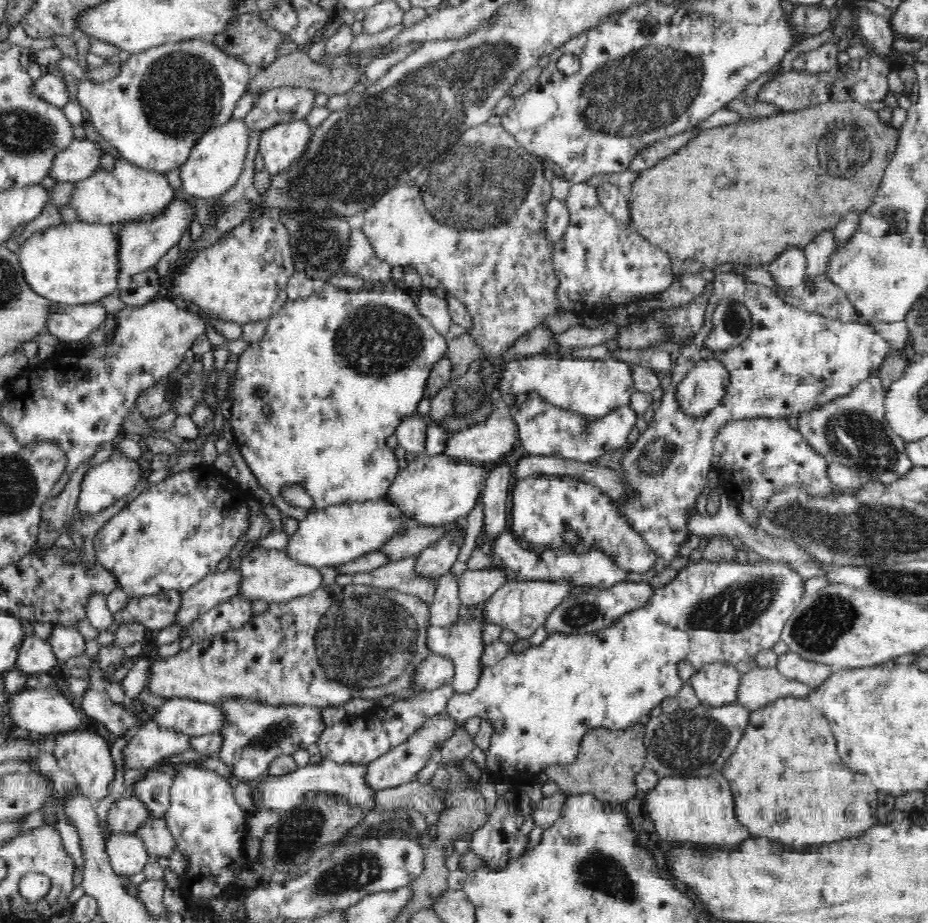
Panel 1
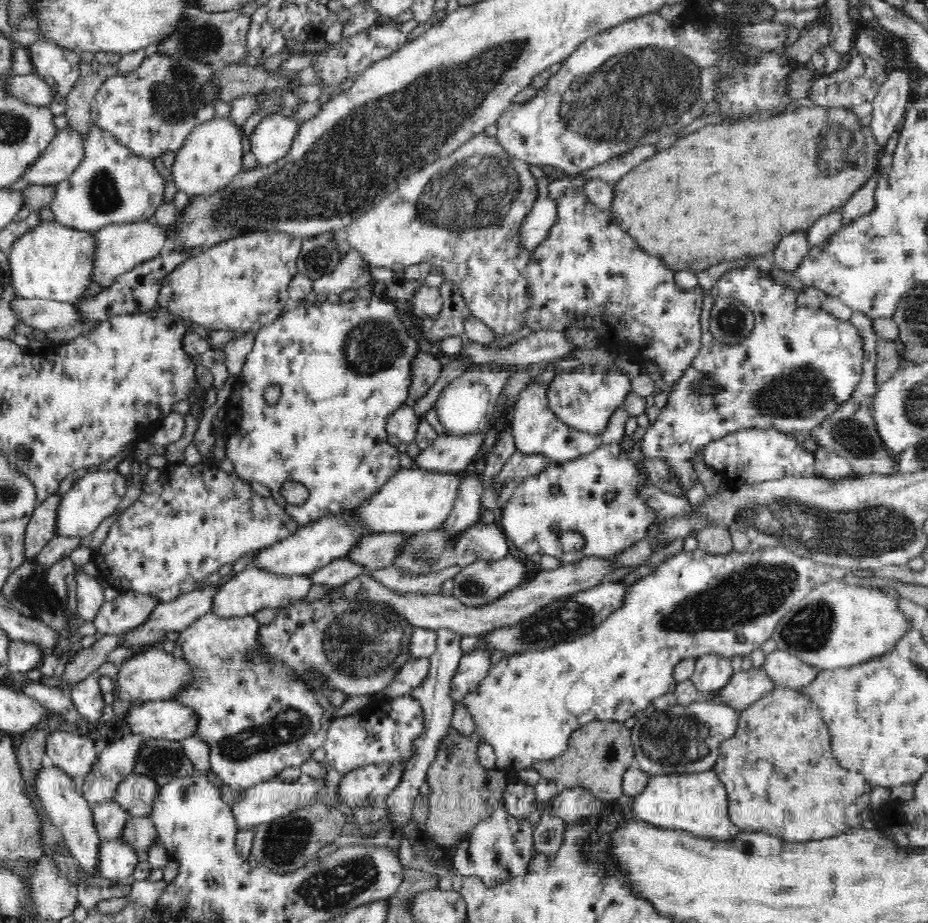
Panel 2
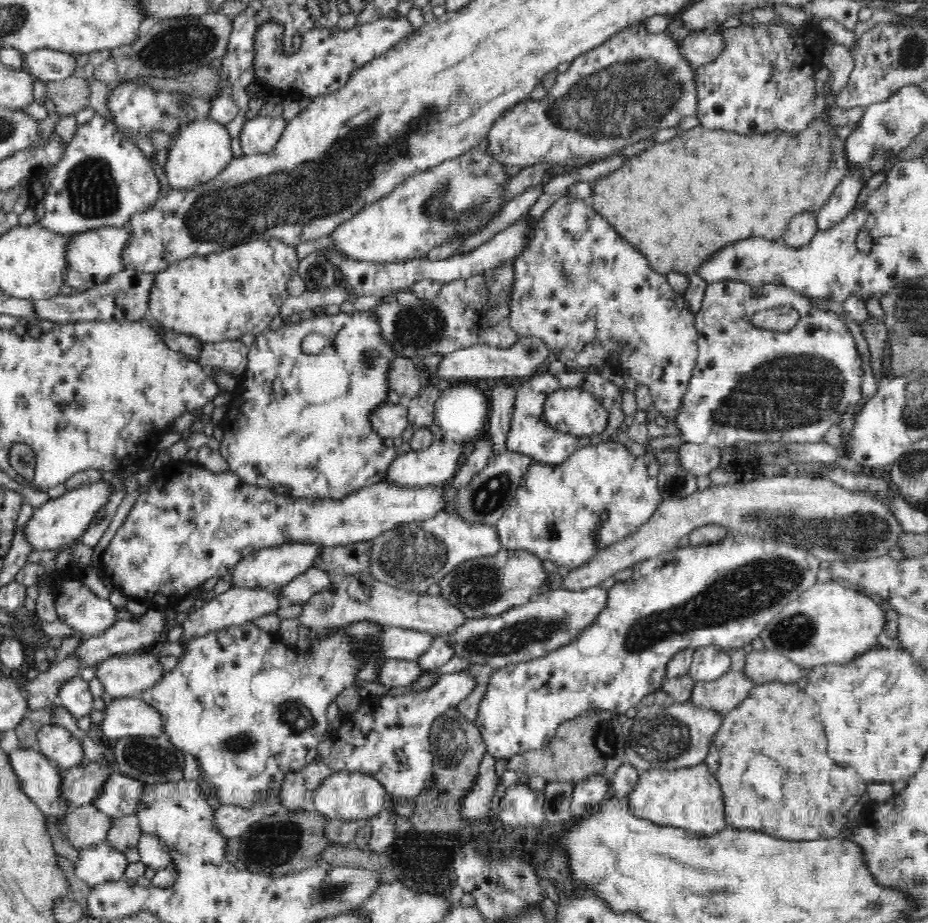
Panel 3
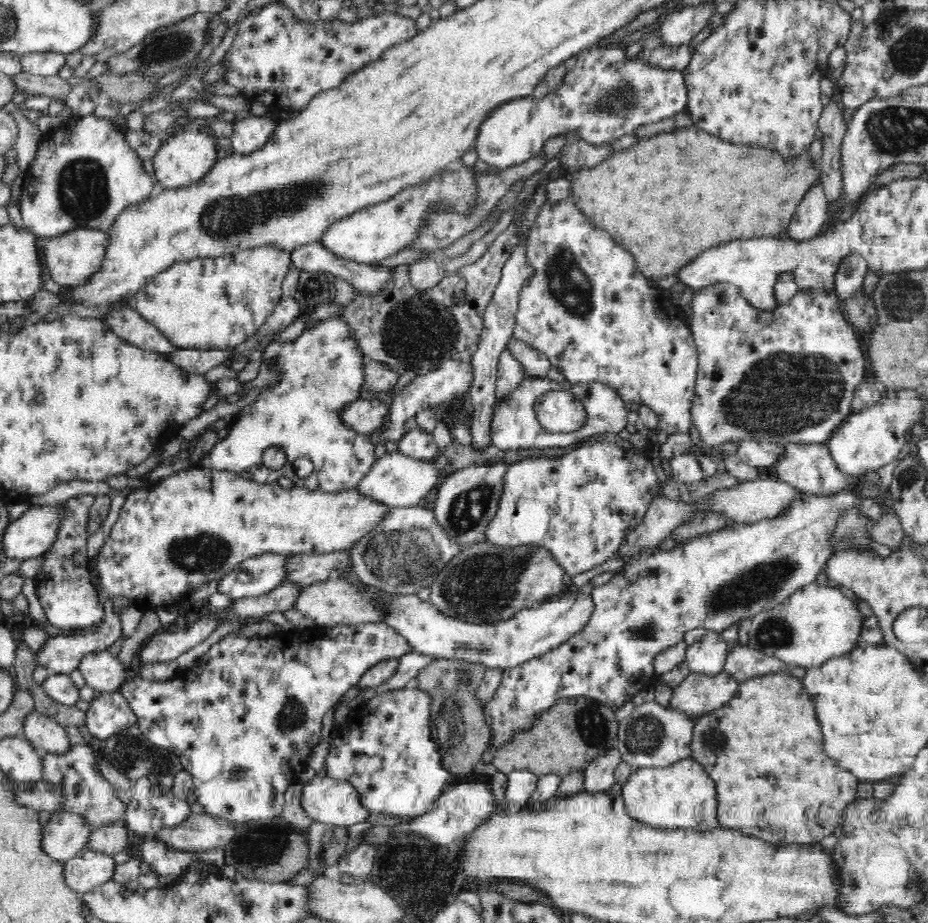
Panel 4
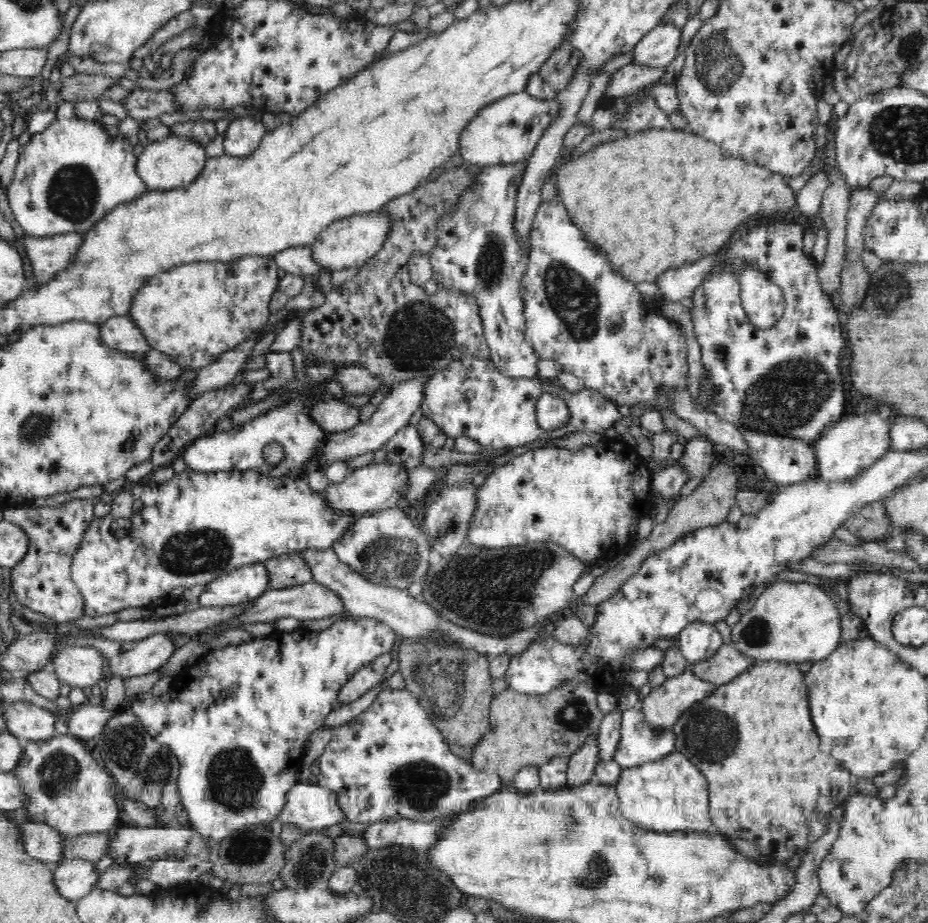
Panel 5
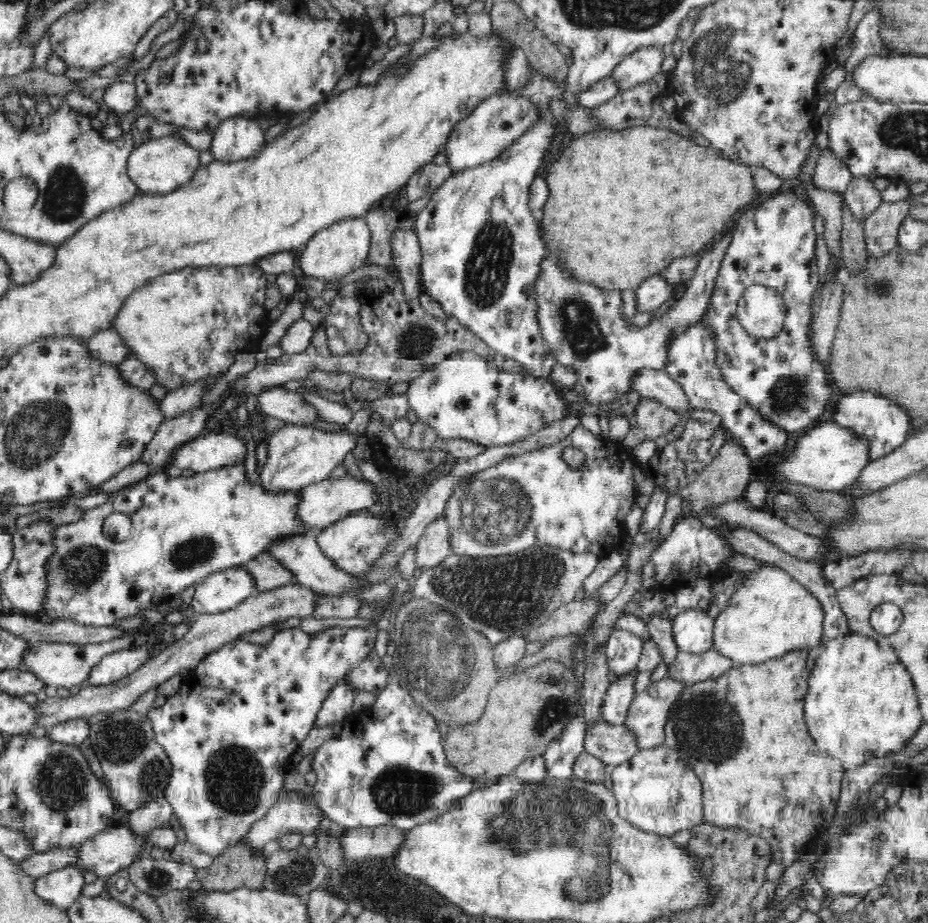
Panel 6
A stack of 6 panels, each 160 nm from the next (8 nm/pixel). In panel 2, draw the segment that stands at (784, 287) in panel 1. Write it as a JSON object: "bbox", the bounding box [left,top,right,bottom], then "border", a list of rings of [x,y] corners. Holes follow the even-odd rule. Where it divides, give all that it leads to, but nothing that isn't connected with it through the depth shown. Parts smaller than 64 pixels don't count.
{"bbox":[773,232,809,274],"border":[[[794,232],[784,236],[784,240],[773,250],[774,268],[796,274],[808,256],[809,247],[806,235],[807,233]]]}

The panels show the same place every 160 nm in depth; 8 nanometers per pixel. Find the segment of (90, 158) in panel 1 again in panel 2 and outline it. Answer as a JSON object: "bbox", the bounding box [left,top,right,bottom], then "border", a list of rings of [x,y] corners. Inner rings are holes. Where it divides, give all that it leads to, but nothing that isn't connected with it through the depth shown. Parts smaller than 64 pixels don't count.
{"bbox":[22,128,86,185],"border":[[[72,128],[59,130],[44,154],[30,166],[22,180],[32,185],[58,185],[68,180],[86,154],[84,138]]]}

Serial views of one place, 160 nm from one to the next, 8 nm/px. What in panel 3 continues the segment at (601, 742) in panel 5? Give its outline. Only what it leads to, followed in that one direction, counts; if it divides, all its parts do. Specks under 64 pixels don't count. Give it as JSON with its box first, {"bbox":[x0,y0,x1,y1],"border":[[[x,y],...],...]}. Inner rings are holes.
{"bbox":[569,776,607,817],"border":[[[590,776],[589,779],[573,785],[569,806],[572,817],[590,815],[607,798],[607,790],[607,781],[601,776]]]}

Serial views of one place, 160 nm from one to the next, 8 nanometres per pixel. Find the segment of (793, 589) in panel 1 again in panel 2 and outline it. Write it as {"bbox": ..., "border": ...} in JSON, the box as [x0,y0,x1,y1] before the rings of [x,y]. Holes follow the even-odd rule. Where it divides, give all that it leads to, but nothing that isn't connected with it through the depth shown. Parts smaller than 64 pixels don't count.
{"bbox":[456,546,826,772],"border":[[[752,546],[743,552],[732,550],[730,554],[706,554],[699,548],[692,551],[684,551],[672,555],[659,566],[652,574],[640,578],[634,584],[630,585],[629,594],[626,595],[625,603],[622,604],[616,612],[613,612],[600,626],[594,628],[591,633],[571,641],[562,641],[560,644],[550,645],[548,648],[534,649],[530,652],[504,654],[497,664],[492,664],[488,675],[480,681],[478,688],[462,700],[458,700],[456,707],[466,710],[466,713],[472,716],[475,723],[475,735],[493,747],[496,754],[496,768],[499,770],[512,770],[524,772],[530,770],[535,765],[542,762],[551,762],[558,759],[568,751],[571,736],[573,733],[595,721],[607,721],[610,723],[624,723],[629,718],[641,718],[642,712],[653,704],[653,699],[667,693],[675,693],[678,681],[674,677],[674,666],[682,660],[688,658],[701,659],[702,656],[720,655],[724,658],[734,658],[734,656],[746,656],[754,650],[762,648],[762,644],[772,637],[780,619],[792,608],[798,604],[813,588],[816,588],[821,582],[826,580],[824,575],[825,567],[814,559],[796,556],[793,552],[778,546]]]}

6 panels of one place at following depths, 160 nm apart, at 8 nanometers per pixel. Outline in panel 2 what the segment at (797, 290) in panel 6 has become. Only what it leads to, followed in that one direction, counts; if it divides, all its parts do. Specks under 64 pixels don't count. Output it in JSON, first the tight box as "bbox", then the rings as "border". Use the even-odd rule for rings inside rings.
{"bbox":[640,268,865,492],"border":[[[740,268],[720,276],[703,300],[702,334],[708,336],[702,336],[700,349],[692,359],[693,363],[685,368],[680,378],[668,388],[668,402],[652,425],[648,426],[640,441],[644,458],[663,458],[669,476],[672,476],[683,492],[690,490],[699,481],[696,462],[702,460],[702,450],[706,444],[743,428],[777,428],[789,434],[801,430],[810,432],[825,416],[831,415],[840,403],[848,400],[861,381],[865,341],[858,328],[850,321],[838,320],[823,310],[798,306],[796,294],[792,290],[778,290],[766,296],[766,277],[769,276],[762,270],[754,268]],[[718,297],[738,298],[755,314],[753,332],[745,342],[733,346],[714,343],[714,337],[708,332],[708,318],[711,317],[714,299]],[[704,378],[709,378],[721,386],[717,394],[700,393],[692,389],[696,380]]]}

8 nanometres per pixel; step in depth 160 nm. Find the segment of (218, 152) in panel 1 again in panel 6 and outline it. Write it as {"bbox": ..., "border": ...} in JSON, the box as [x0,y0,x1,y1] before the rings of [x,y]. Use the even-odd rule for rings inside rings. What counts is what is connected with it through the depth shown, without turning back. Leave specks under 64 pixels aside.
{"bbox":[128,136,199,195],"border":[[[162,136],[148,139],[134,148],[128,159],[128,175],[138,185],[140,192],[166,195],[190,182],[199,167],[199,162],[198,150],[182,138]]]}

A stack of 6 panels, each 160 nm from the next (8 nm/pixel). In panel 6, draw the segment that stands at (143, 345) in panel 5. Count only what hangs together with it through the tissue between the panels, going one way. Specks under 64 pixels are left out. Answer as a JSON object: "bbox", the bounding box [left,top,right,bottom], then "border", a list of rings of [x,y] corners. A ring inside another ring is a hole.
{"bbox":[89,326,132,364],"border":[[[114,326],[94,334],[89,339],[89,348],[95,357],[106,362],[120,364],[132,357],[132,349]]]}

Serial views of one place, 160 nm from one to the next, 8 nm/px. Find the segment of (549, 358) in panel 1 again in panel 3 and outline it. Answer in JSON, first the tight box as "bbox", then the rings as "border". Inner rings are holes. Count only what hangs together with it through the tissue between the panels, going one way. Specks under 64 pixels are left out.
{"bbox":[543,387,610,437],"border":[[[582,387],[565,388],[549,395],[543,420],[560,432],[583,437],[604,432],[610,413],[593,392]]]}

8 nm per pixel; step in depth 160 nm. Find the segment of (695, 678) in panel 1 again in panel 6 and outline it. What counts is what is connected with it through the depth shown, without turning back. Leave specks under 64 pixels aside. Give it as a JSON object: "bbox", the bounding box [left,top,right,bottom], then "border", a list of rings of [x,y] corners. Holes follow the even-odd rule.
{"bbox":[671,610,714,654],"border":[[[687,610],[671,623],[674,640],[682,652],[702,654],[714,647],[714,619],[708,613]]]}

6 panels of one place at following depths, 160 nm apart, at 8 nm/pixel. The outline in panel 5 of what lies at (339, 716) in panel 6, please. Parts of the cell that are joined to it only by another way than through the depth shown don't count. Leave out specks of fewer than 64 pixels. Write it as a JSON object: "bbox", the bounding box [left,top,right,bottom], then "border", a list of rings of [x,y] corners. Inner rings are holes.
{"bbox":[336,653,392,706],"border":[[[386,653],[378,656],[368,666],[361,668],[356,675],[342,688],[336,701],[337,706],[354,702],[362,694],[366,694],[374,686],[377,686],[381,680],[384,680],[384,674],[388,672],[388,666],[392,664],[392,654]]]}

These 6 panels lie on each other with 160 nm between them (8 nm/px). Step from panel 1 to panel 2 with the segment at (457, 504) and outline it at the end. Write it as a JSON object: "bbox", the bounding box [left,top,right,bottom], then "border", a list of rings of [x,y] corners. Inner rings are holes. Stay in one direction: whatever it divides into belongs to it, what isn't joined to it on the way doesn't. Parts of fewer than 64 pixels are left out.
{"bbox":[350,467,465,532],"border":[[[418,467],[400,469],[393,478],[366,504],[350,511],[360,517],[370,532],[427,532],[443,528],[458,498],[465,476]]]}

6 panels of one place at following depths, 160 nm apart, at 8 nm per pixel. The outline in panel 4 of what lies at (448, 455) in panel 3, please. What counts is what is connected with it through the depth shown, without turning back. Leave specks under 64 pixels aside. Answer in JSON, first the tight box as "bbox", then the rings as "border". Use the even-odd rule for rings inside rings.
{"bbox":[358,450,443,508],"border":[[[400,450],[386,453],[378,458],[372,470],[364,476],[365,478],[358,486],[358,490],[368,496],[376,497],[376,499],[389,504],[392,508],[416,507],[422,505],[426,494],[429,494],[434,486],[440,484],[440,469],[443,463],[436,457],[420,459],[408,456]]]}

